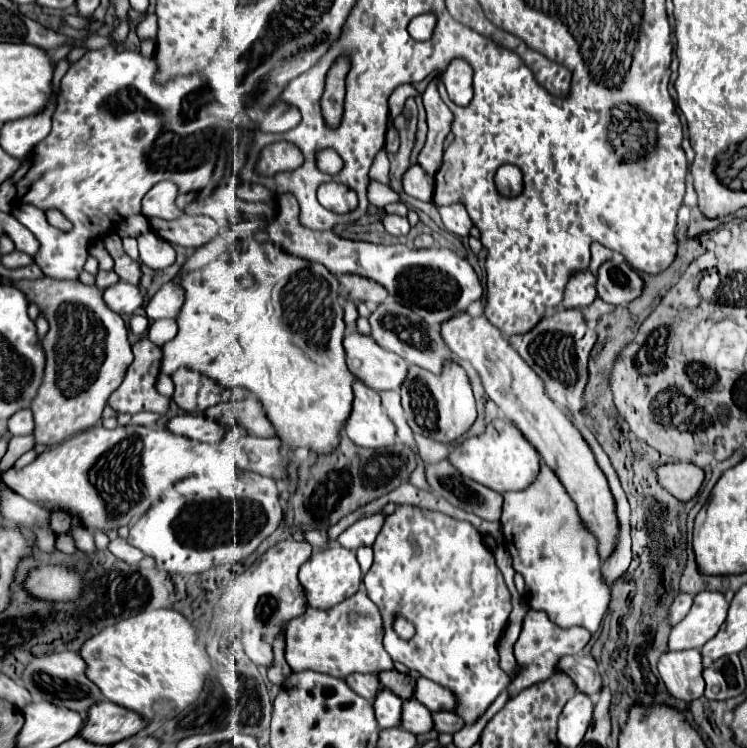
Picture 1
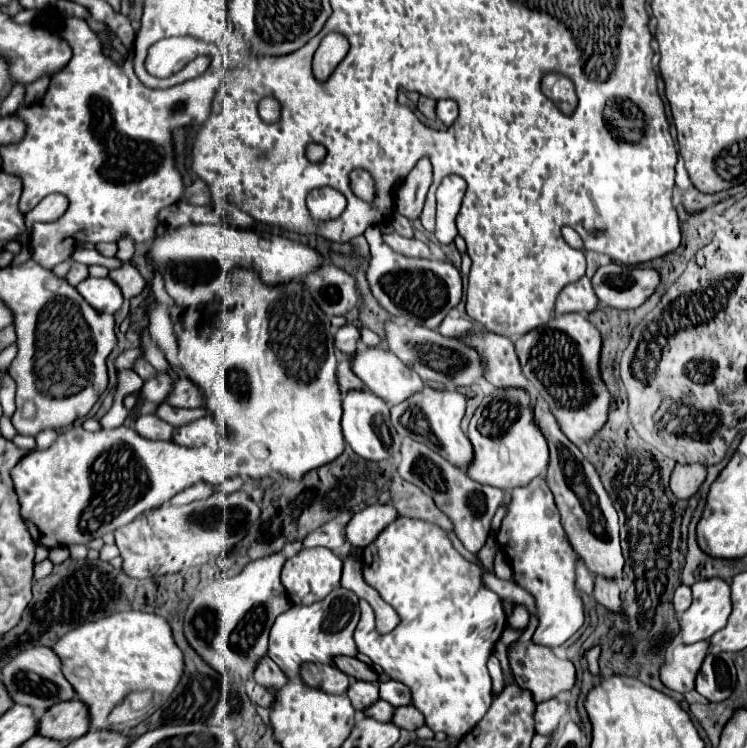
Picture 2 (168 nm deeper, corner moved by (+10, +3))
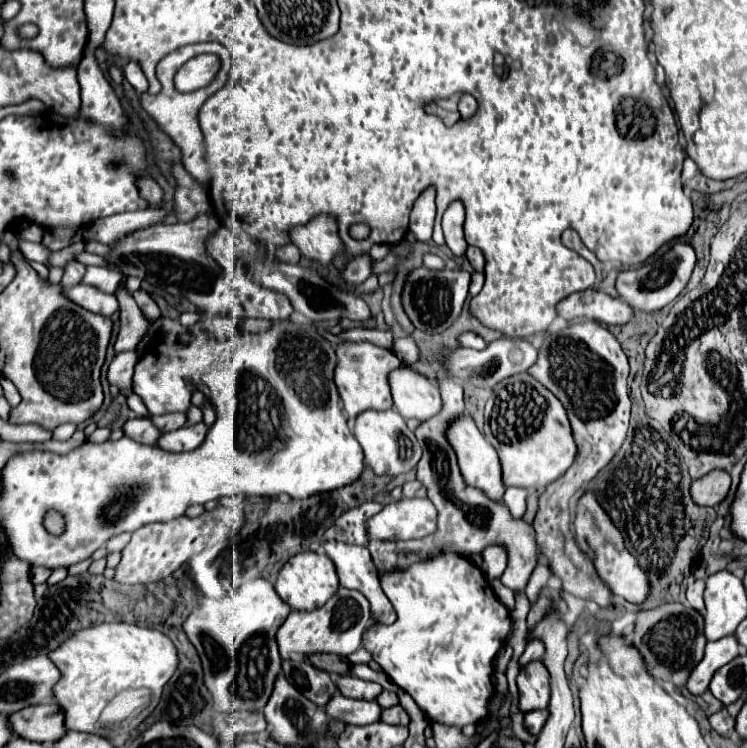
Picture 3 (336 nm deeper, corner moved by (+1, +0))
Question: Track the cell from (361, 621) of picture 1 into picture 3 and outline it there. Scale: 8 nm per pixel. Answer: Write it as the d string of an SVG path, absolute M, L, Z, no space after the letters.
M339 587L337 593L319 609L291 611L277 631L277 643L283 659L289 659L289 653L299 655L335 653L347 657L349 653L361 647L361 635L367 625L369 625L369 601L359 591Z

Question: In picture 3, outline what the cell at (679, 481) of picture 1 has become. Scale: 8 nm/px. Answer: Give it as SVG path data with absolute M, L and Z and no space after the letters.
M711 471L705 479L691 483L691 497L697 505L717 507L729 493L731 477L727 471Z

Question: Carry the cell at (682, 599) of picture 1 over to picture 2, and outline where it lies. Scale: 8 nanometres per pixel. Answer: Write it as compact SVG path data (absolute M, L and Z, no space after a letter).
M678 586L676 594L674 594L674 612L676 614L684 614L684 610L690 606L692 602L692 594L690 594L690 588L688 586Z

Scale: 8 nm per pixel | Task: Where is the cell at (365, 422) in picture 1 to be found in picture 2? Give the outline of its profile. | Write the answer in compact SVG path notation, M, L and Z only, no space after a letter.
M352 390L344 396L342 408L344 408L344 416L342 416L344 440L358 456L366 460L384 460L400 452L400 436L396 434L390 422L390 410L384 400L380 400L370 390Z

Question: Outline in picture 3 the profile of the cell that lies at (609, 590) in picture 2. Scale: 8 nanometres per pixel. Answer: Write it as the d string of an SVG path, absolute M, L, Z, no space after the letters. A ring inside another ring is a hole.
M665 603L651 611L639 611L635 621L635 633L633 643L639 651L643 651L643 657L649 665L649 671L655 679L671 681L675 687L685 687L691 671L697 667L705 653L705 633L703 633L705 621L703 615L685 605L685 603ZM675 633L677 633L677 653L675 653Z

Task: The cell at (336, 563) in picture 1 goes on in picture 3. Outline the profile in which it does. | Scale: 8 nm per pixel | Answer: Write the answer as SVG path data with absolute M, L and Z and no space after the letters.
M303 551L293 555L279 571L277 581L275 581L275 591L277 595L291 607L297 611L311 611L321 607L323 603L327 603L329 597L335 595L335 591L339 589L337 583L337 573L333 571L333 563L329 563L327 555L321 553L313 553L313 551Z

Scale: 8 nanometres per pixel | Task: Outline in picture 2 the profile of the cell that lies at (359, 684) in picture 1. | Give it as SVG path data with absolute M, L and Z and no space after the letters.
M308 664L300 676L306 684L324 688L324 692L332 694L346 694L350 686L350 678L340 668L330 664Z

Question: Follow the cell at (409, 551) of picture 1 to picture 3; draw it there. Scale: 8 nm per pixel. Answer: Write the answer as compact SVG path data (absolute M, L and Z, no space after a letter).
M445 553L413 565L409 571L391 571L381 577L381 587L395 607L397 621L393 625L369 627L363 633L363 647L371 651L391 681L407 691L431 721L457 727L485 721L493 695L493 659L511 633L511 615L495 597L481 569L457 553Z

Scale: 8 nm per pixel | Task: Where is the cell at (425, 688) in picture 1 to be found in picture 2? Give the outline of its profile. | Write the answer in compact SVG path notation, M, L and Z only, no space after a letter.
M388 680L380 684L380 698L388 700L392 706L408 706L412 704L412 690L398 680Z

